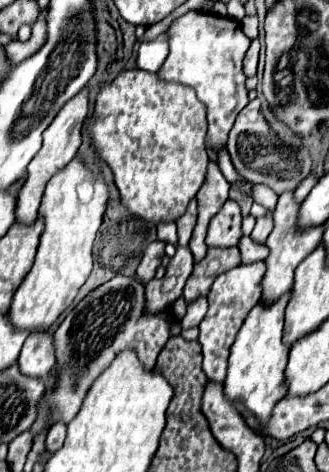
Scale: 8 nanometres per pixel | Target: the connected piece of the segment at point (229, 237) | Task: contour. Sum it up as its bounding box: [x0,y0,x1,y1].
[207,200,243,248]

